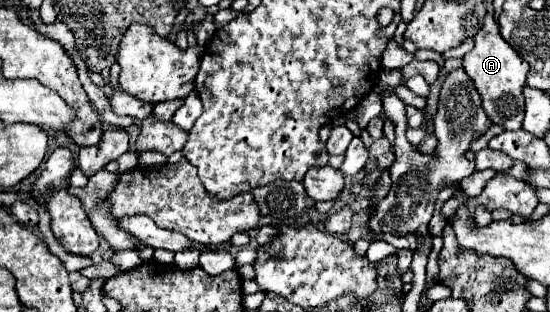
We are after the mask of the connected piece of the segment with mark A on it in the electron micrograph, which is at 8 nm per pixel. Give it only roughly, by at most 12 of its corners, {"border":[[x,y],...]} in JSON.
{"border":[[492,16],[464,56],[486,116],[520,130],[528,62]]}

